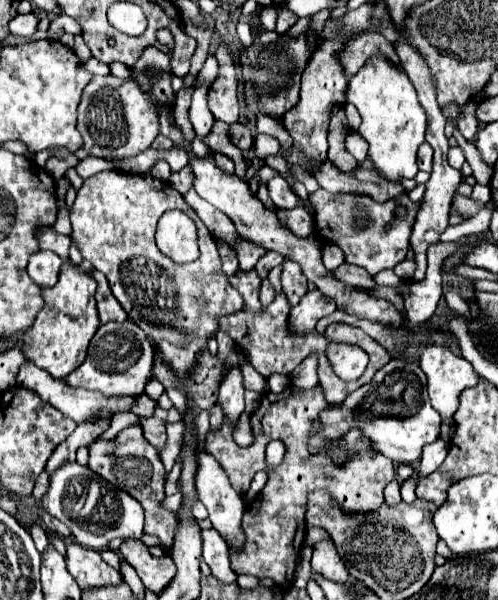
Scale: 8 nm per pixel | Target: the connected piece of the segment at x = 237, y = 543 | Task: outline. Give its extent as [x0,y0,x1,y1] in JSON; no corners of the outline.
[195,412,245,548]

